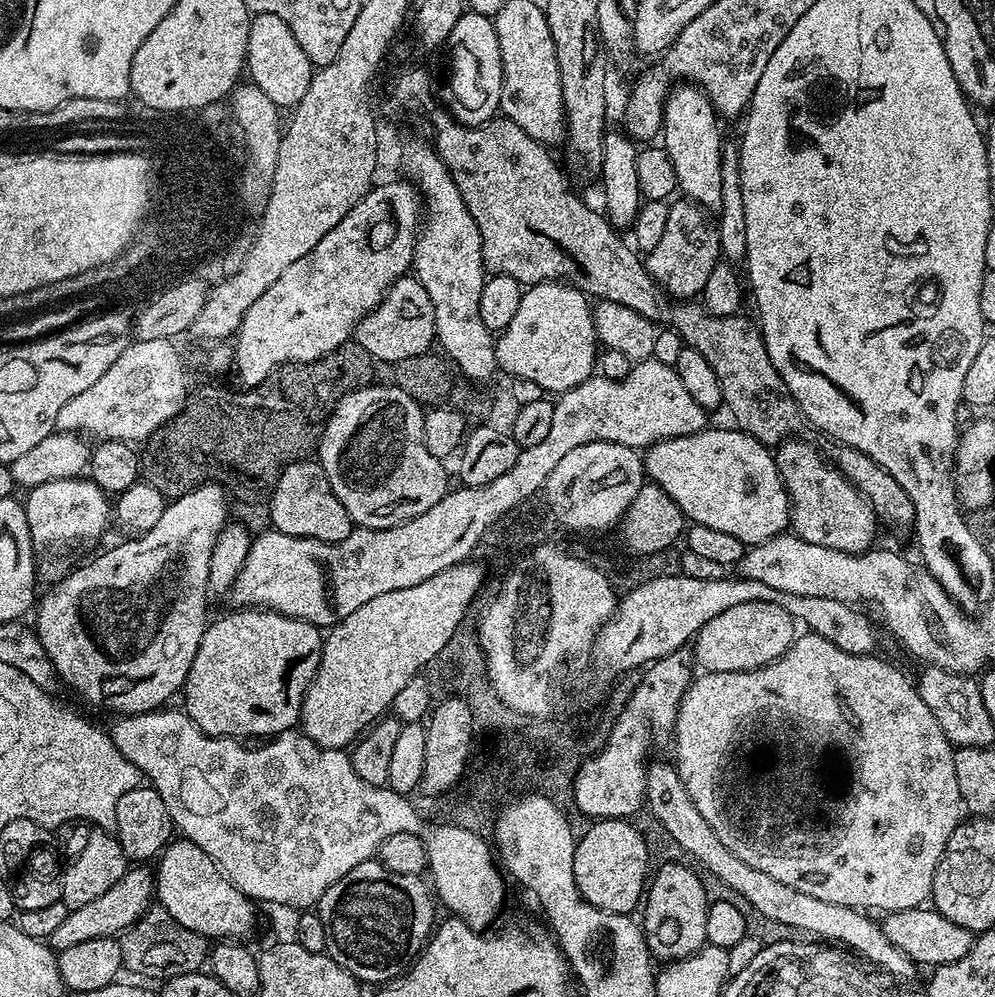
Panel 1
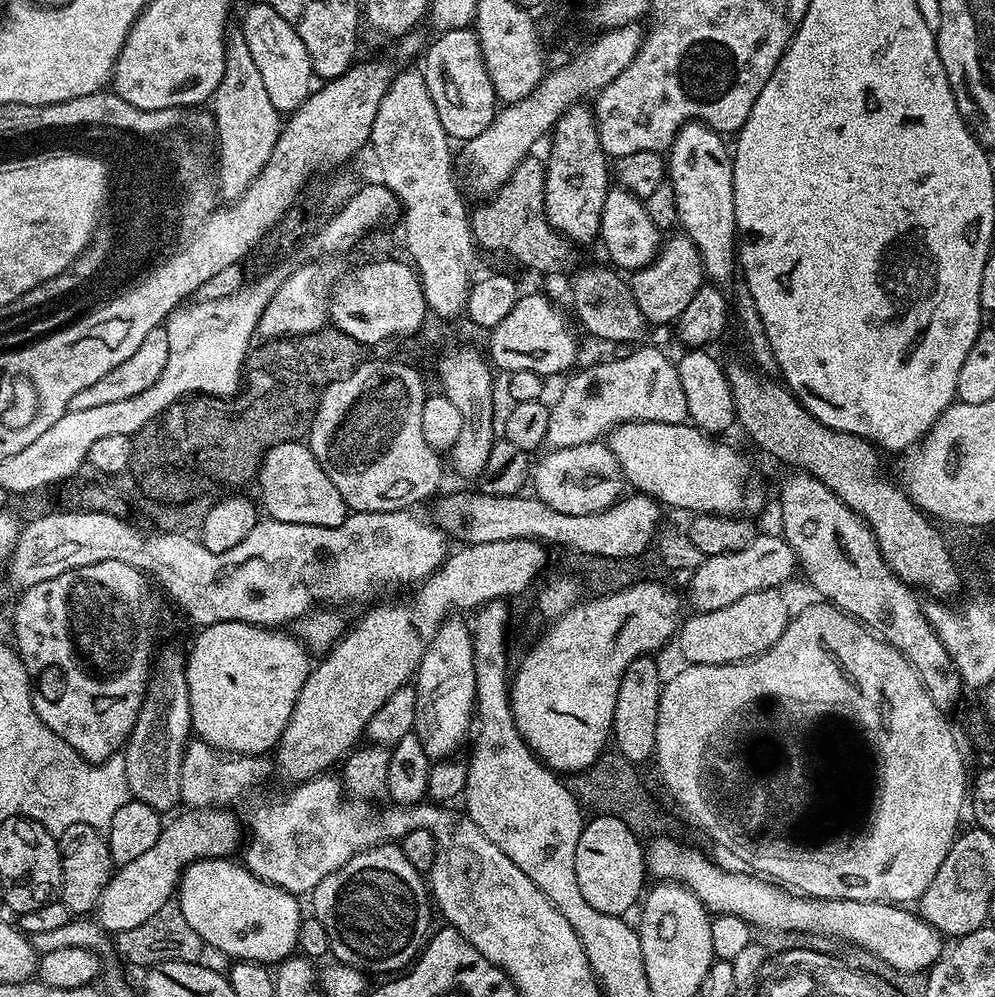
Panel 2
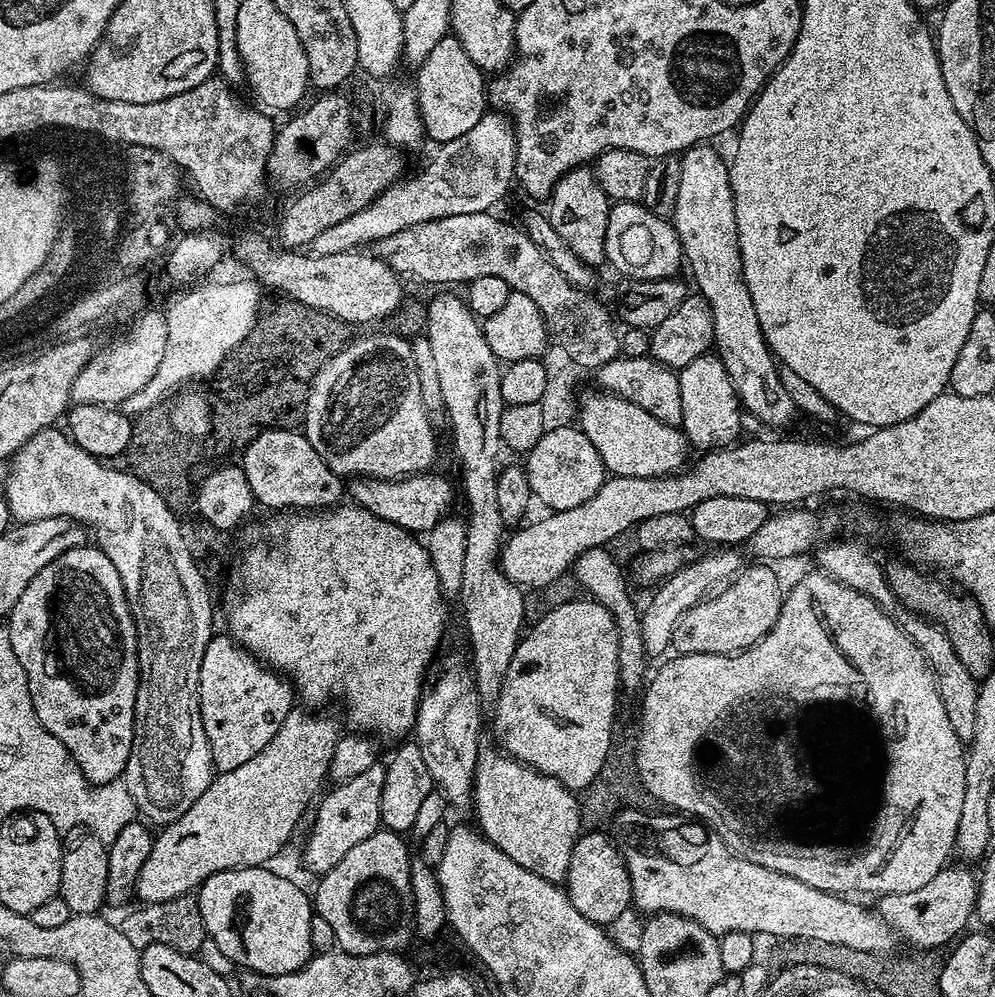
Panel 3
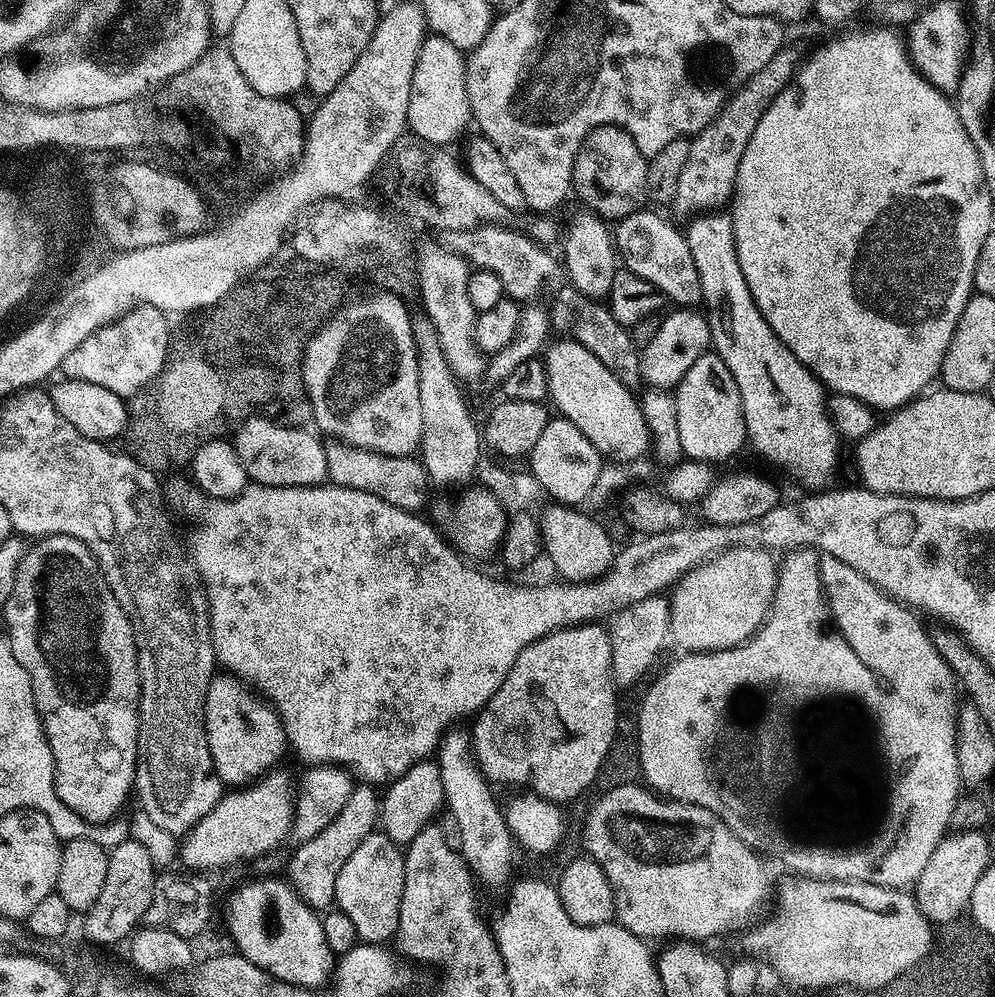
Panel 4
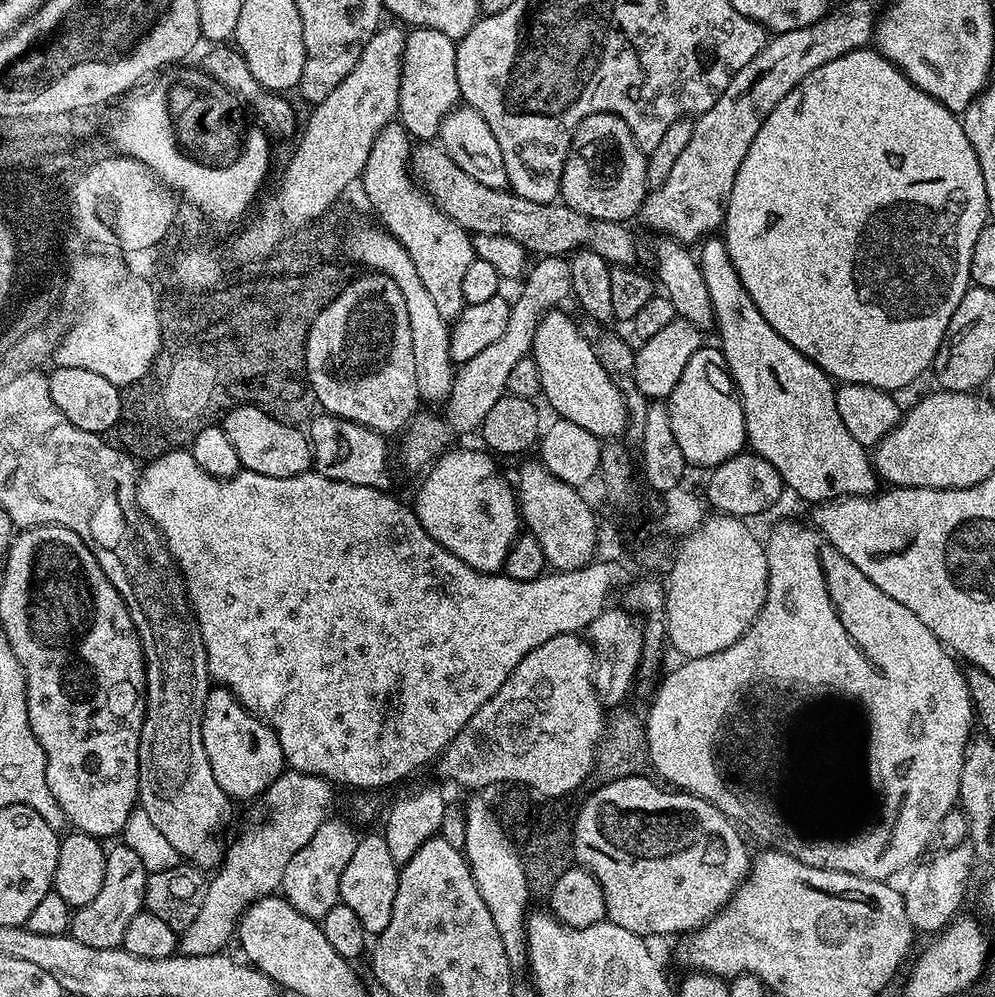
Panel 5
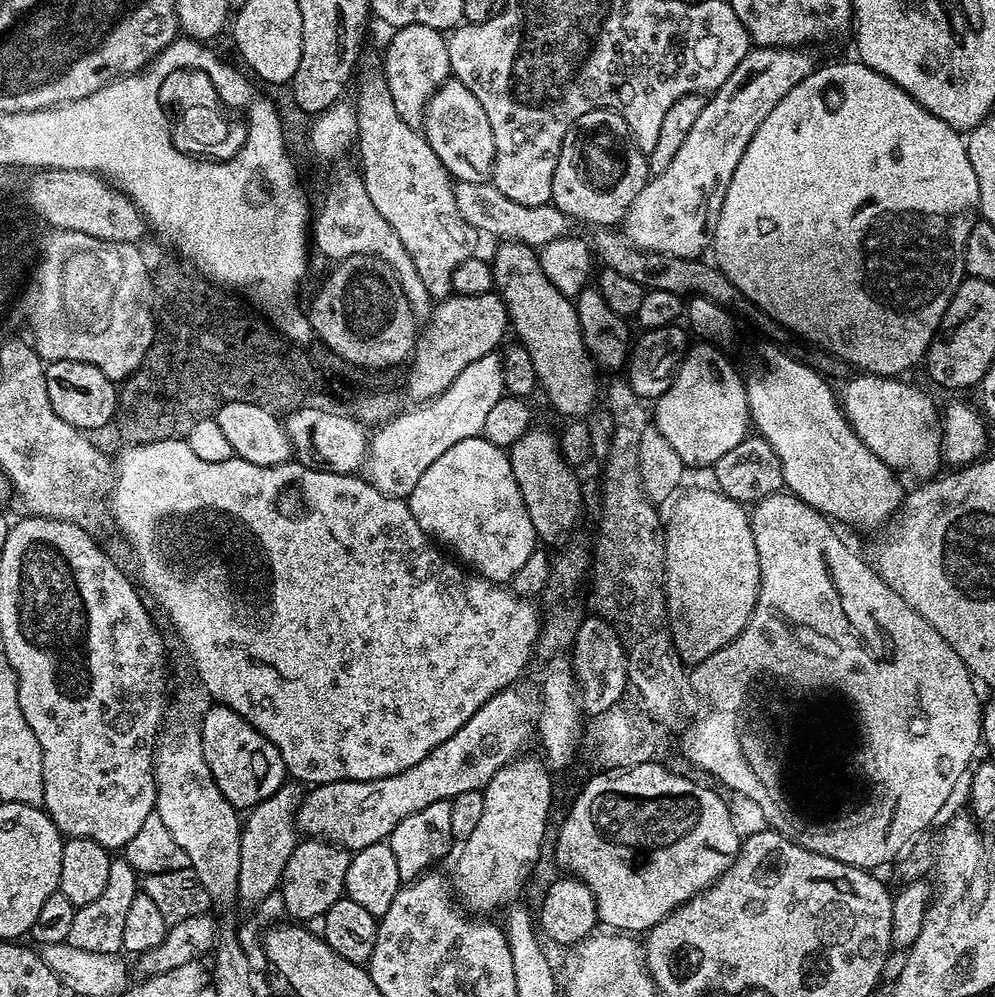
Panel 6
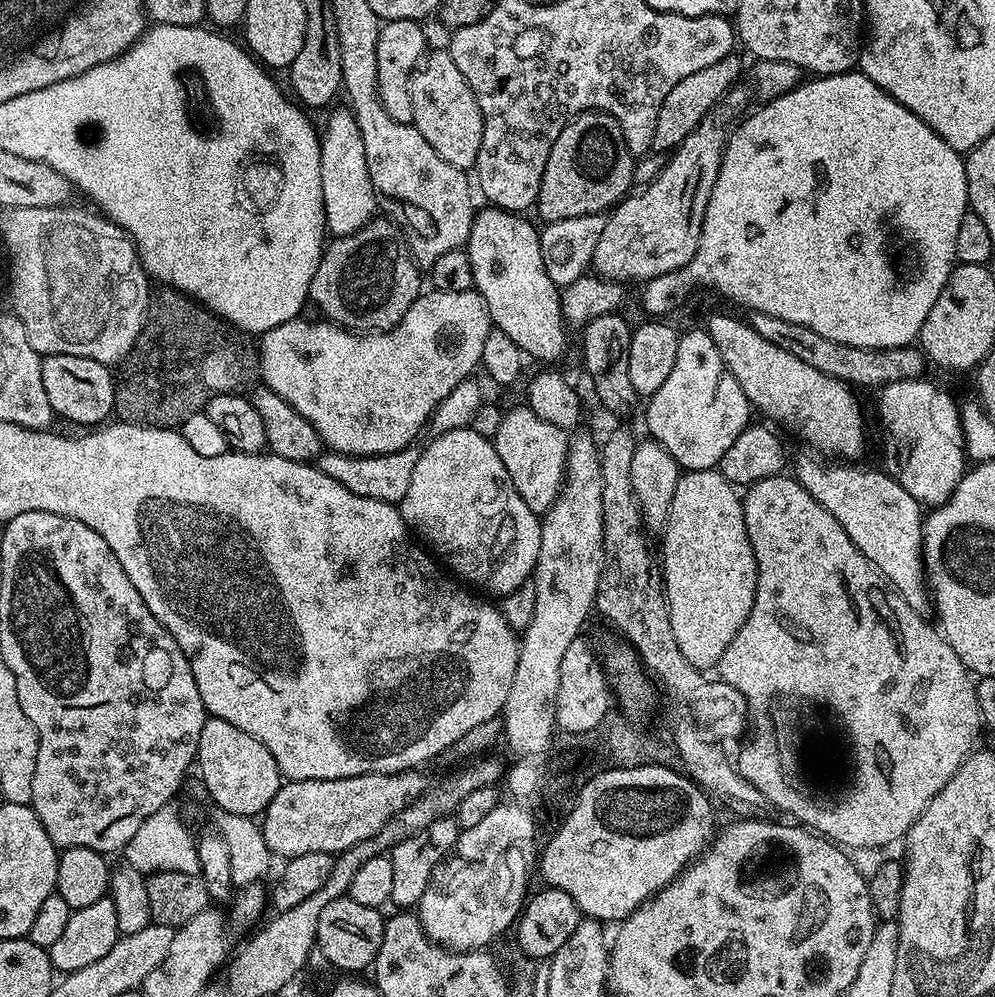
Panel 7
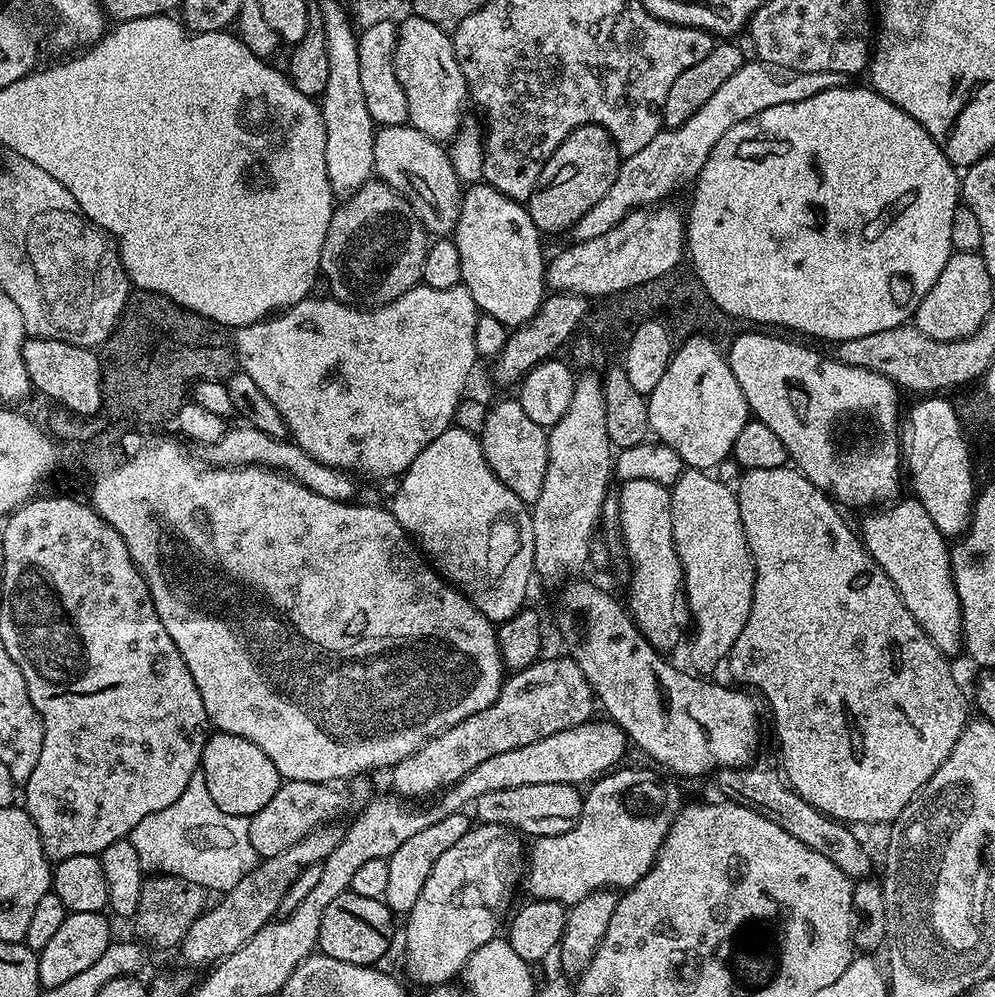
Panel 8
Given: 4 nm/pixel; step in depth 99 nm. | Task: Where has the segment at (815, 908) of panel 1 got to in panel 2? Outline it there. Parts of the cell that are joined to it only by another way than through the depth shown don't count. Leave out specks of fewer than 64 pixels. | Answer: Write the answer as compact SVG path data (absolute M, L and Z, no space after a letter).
M645 654L634 658L630 666L626 666L626 674L622 674L622 682L618 686L618 698L614 702L614 718L612 719L612 735L615 751L623 754L631 764L643 765L643 760L651 761L656 751L656 727L658 726L658 702L662 691L660 668L652 661L651 655Z

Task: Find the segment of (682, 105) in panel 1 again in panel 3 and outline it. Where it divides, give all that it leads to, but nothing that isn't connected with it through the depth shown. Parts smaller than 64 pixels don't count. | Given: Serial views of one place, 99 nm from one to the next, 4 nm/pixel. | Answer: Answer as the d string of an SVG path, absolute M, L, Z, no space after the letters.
M711 143L696 144L680 156L682 178L678 182L678 202L670 223L680 239L683 259L692 267L691 283L706 298L710 314L714 314L714 352L726 366L726 374L736 387L740 403L756 420L780 428L797 415L786 386L780 381L780 368L758 322L754 298L746 286L742 270L742 254L738 246L738 226L734 214L729 165L712 149Z

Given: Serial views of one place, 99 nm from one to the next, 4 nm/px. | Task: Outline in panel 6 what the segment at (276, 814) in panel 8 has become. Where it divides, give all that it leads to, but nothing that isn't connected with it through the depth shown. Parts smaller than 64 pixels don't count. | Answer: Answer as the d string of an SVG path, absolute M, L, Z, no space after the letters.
M557 654L546 663L548 664L537 672L533 685L517 682L511 688L503 688L498 695L490 698L490 702L486 702L486 706L478 709L474 718L470 718L470 722L466 722L466 726L462 726L458 734L446 738L442 746L430 750L430 754L422 758L418 766L410 766L410 770L402 770L398 774L377 780L343 780L309 787L303 793L297 807L297 829L305 837L328 840L332 844L337 844L339 848L348 849L349 853L387 841L394 826L398 826L402 818L410 818L410 814L430 806L430 802L451 802L458 794L484 789L490 778L494 778L494 774L502 770L502 766L512 763L521 754L529 751L528 743L535 736L541 750L544 751L542 756L547 767L552 770L566 767L575 756L578 756L578 749L582 744L582 709L576 691L576 676L572 672L571 663L563 655Z

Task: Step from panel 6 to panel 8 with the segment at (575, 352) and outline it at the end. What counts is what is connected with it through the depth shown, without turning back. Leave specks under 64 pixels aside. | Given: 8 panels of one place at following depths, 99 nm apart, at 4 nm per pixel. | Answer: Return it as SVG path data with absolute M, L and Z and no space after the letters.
M477 182L460 197L454 239L458 254L462 254L462 283L470 290L477 309L485 316L498 318L510 330L529 324L546 295L546 255L540 245L542 233L534 226L527 207Z

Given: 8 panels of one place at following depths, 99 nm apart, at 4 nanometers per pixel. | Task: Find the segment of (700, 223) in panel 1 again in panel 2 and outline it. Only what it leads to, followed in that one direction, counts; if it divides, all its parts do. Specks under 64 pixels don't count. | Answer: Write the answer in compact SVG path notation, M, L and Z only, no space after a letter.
M677 234L663 241L654 259L646 267L635 269L630 276L630 287L638 310L642 310L645 321L652 324L675 325L680 319L682 310L698 294L698 290L706 282L702 258L698 254L698 246L683 234Z

